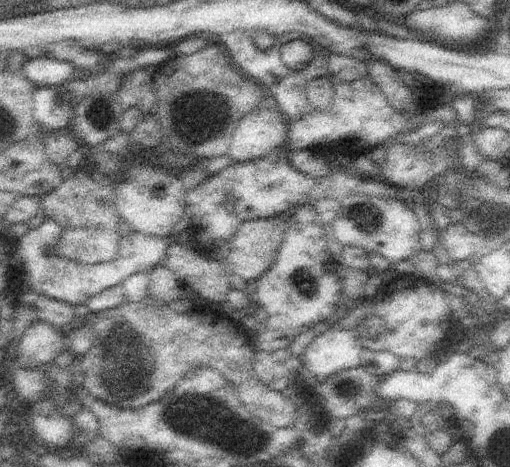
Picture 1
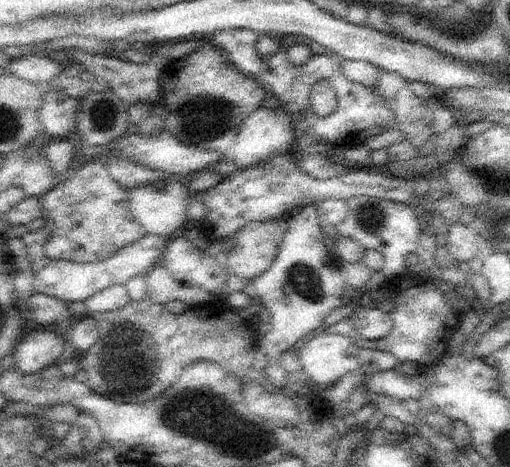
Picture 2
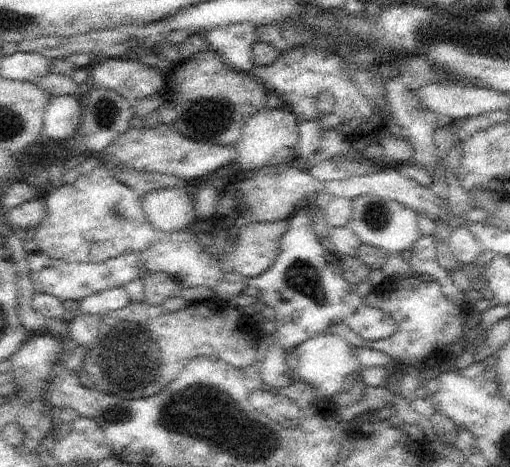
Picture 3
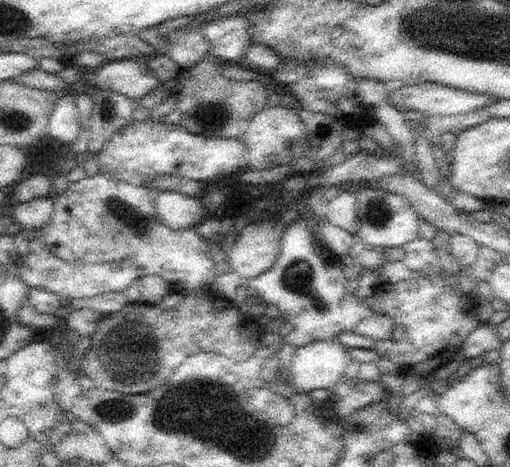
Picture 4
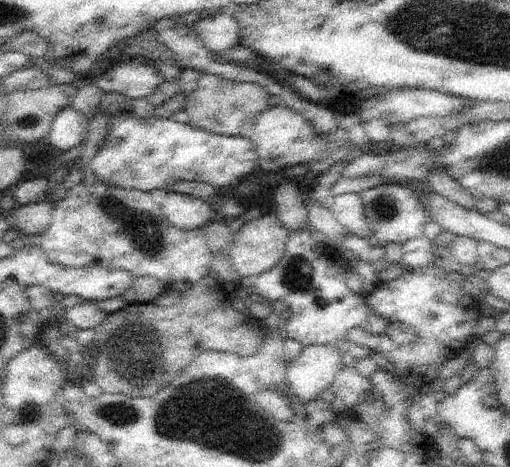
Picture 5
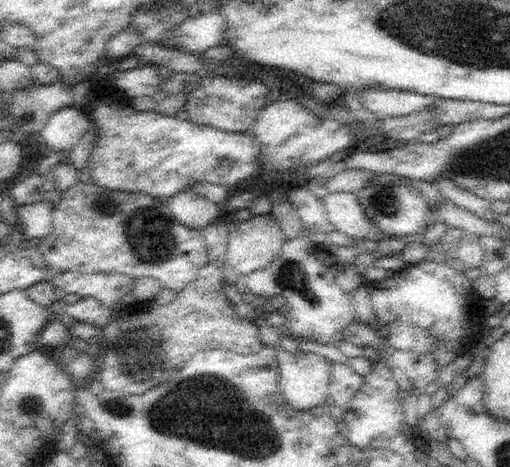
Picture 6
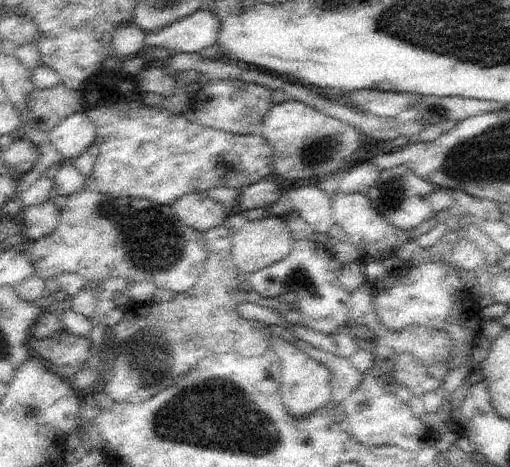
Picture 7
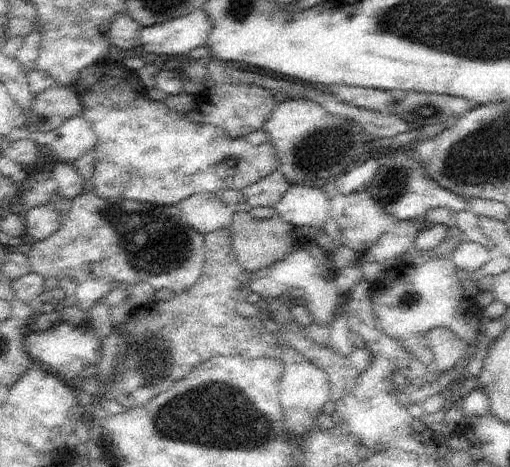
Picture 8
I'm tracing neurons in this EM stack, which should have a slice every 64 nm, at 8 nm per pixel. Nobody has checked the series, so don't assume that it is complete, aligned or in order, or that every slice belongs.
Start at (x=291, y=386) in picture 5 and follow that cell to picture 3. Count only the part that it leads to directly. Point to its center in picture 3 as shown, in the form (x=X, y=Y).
(x=324, y=361)

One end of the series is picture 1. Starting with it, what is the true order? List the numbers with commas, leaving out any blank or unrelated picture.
1, 2, 3, 4, 5, 6, 7, 8

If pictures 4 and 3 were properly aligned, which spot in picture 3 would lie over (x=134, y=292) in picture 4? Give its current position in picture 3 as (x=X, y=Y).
(x=133, y=292)

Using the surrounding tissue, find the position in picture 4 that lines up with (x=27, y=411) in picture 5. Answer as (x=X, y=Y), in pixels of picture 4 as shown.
(x=25, y=409)

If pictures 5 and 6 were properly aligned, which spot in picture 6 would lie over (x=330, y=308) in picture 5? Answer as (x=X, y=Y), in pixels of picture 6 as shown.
(x=325, y=309)

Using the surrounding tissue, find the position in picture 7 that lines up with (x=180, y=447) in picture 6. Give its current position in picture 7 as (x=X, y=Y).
(x=185, y=453)

